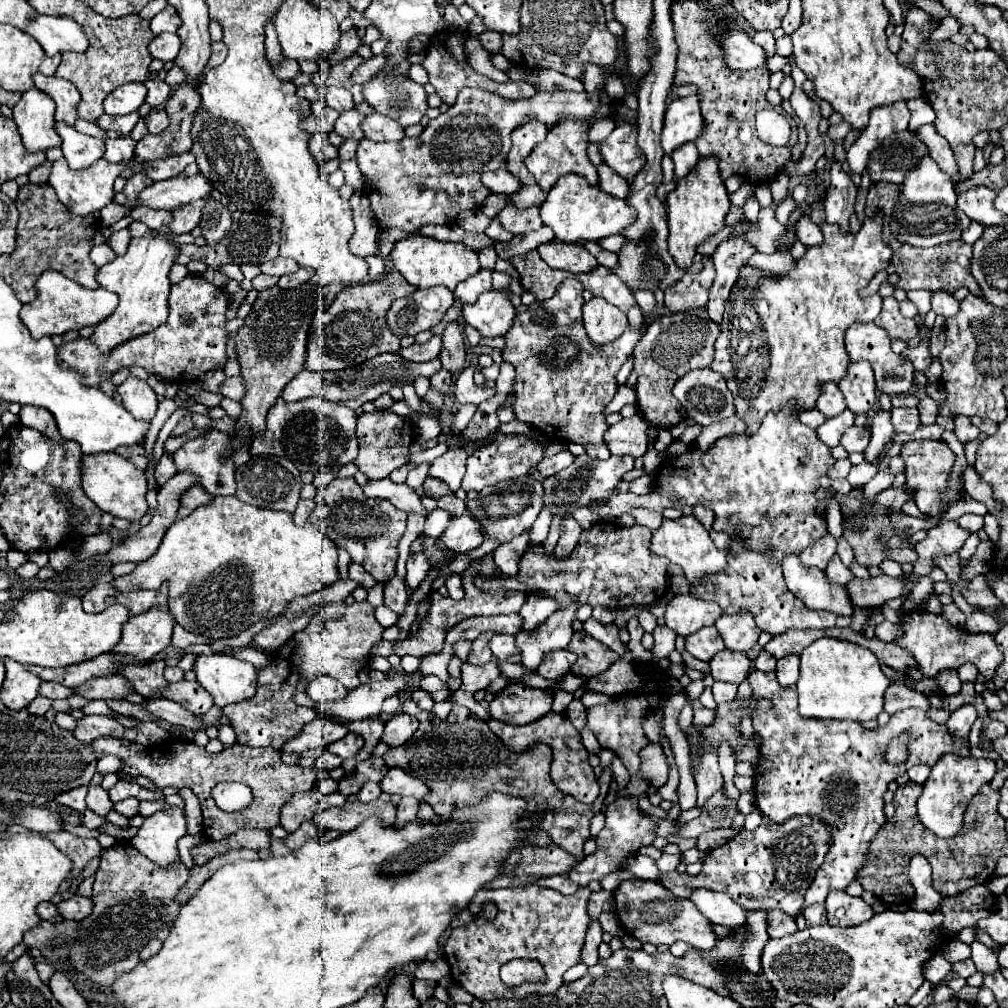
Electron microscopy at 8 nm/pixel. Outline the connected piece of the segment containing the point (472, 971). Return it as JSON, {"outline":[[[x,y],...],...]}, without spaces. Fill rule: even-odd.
{"outline":[[[526,884],[520,888],[500,888],[500,890],[486,890],[482,888],[478,892],[478,896],[474,896],[474,900],[468,904],[468,910],[472,912],[474,920],[470,924],[464,924],[460,928],[452,928],[452,934],[444,946],[444,954],[446,960],[450,964],[452,970],[452,978],[472,996],[476,996],[478,1000],[496,1000],[496,998],[524,998],[526,994],[532,992],[540,992],[540,994],[550,994],[556,992],[562,984],[564,984],[564,972],[570,966],[576,966],[582,962],[582,946],[584,946],[584,936],[586,930],[590,926],[590,916],[588,916],[588,898],[590,898],[590,888],[580,888],[576,894],[564,896],[556,890],[550,888],[540,888],[538,884]],[[484,902],[496,902],[498,906],[498,916],[494,922],[488,922],[480,916],[482,904]],[[510,960],[536,960],[542,964],[544,972],[546,972],[546,980],[540,982],[538,988],[510,988],[500,980],[500,966],[510,962]]]}

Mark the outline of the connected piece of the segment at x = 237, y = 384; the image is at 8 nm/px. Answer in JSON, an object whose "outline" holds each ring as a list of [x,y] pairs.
{"outline":[[[234,376],[234,378],[226,378],[220,386],[220,394],[226,396],[226,398],[232,398],[232,400],[240,400],[244,396],[244,384],[242,384],[242,378]]]}

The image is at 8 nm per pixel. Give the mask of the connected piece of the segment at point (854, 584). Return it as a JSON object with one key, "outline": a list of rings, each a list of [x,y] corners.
{"outline":[[[878,576],[878,578],[868,578],[860,580],[854,578],[848,584],[848,594],[854,606],[884,606],[892,598],[902,598],[906,596],[904,588],[904,578],[890,578],[890,576]]]}

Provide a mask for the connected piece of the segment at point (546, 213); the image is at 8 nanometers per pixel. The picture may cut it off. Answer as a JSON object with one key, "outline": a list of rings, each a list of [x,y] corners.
{"outline":[[[566,174],[548,192],[546,202],[540,206],[540,218],[542,218],[544,226],[552,228],[556,240],[574,244],[574,242],[582,242],[582,240],[596,242],[600,238],[620,234],[624,228],[628,228],[636,220],[636,212],[624,200],[618,200],[618,198],[602,192],[600,188],[590,186],[582,176]]]}

